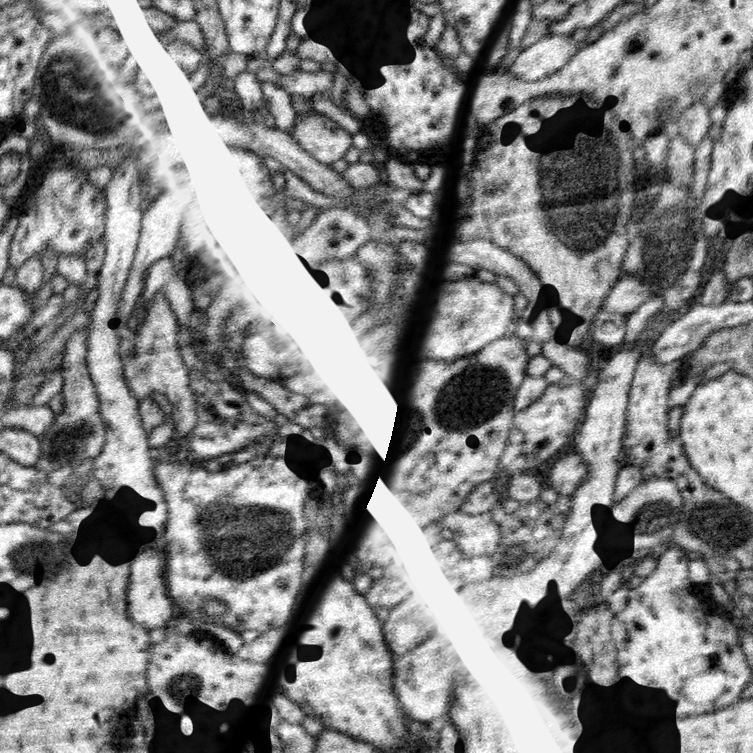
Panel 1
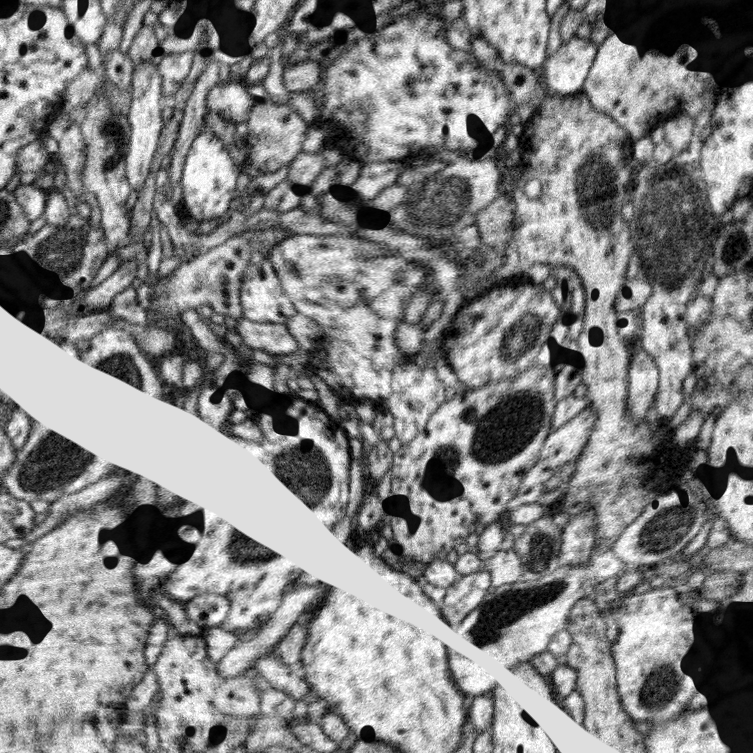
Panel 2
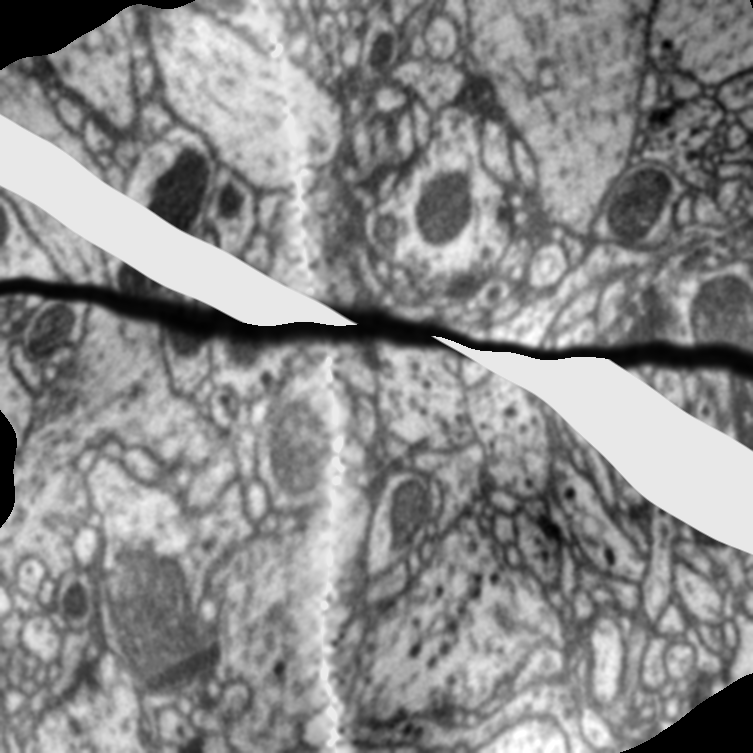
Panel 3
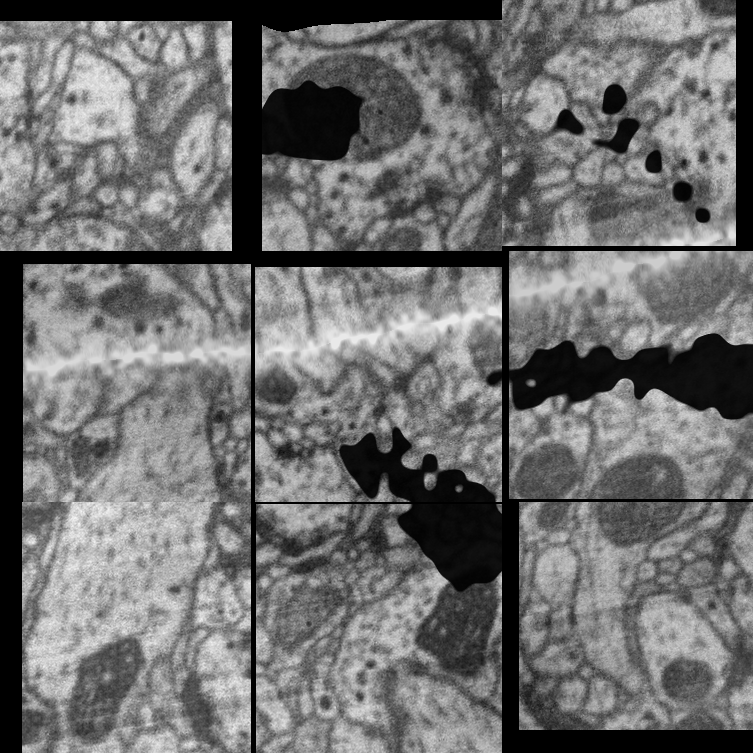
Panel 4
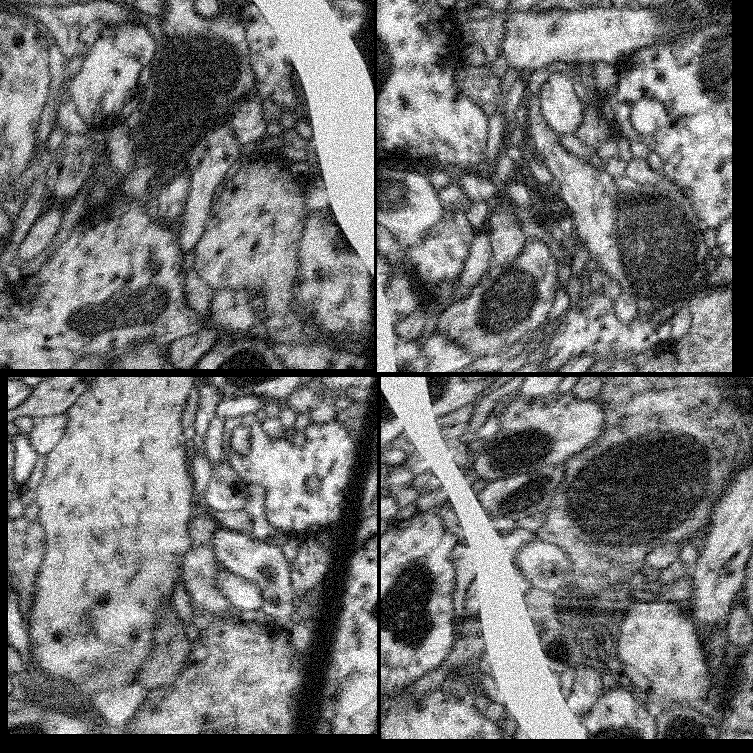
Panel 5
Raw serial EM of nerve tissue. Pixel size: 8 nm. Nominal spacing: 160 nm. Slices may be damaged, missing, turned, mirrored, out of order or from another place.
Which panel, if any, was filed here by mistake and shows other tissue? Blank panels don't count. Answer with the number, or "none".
none

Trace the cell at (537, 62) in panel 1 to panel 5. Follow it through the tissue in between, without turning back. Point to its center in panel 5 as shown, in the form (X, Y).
(561, 107)

